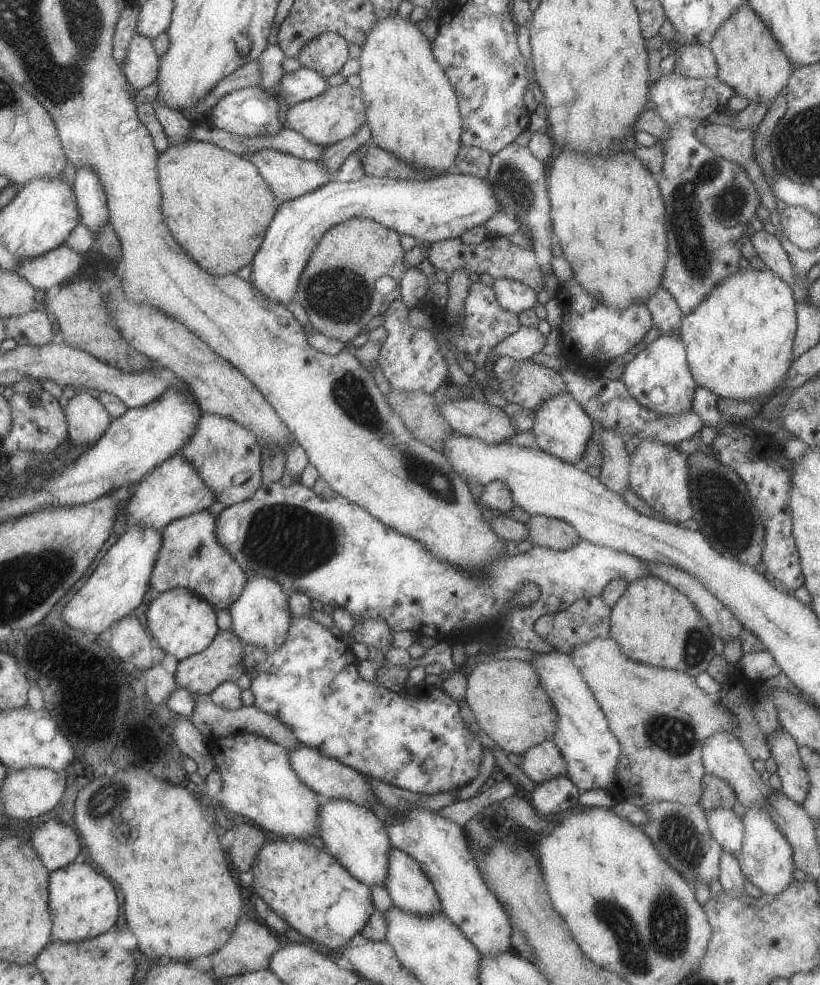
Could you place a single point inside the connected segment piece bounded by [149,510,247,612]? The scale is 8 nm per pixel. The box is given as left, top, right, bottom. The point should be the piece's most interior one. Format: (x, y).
(190, 557)

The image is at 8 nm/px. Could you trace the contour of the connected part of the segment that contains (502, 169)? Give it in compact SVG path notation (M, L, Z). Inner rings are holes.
M513 142L491 156L489 174L485 178L491 184L491 190L499 202L499 208L505 210L505 214L515 214L515 222L521 224L523 232L531 238L531 250L537 256L537 264L541 266L543 274L551 272L551 244L553 238L553 220L549 216L551 212L551 200L549 200L549 182L547 182L547 164L537 160L529 148L515 146Z

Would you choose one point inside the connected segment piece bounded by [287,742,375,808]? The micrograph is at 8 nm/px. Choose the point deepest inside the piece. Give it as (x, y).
(328, 777)

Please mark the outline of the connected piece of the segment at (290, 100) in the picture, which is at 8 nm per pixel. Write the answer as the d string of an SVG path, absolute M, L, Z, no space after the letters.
M299 68L297 72L283 76L279 94L291 108L299 102L307 102L321 96L329 88L331 88L329 82L319 72L309 70L309 68Z

